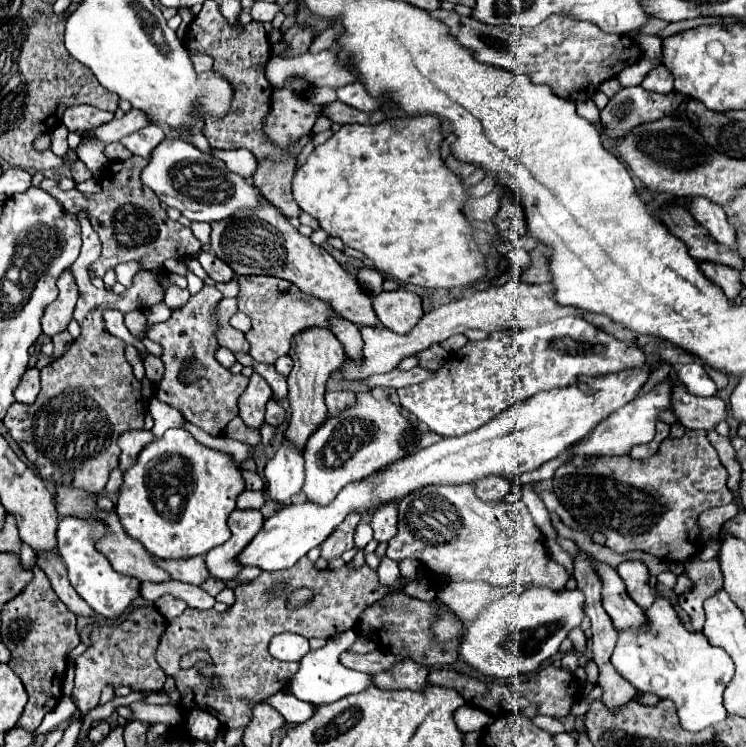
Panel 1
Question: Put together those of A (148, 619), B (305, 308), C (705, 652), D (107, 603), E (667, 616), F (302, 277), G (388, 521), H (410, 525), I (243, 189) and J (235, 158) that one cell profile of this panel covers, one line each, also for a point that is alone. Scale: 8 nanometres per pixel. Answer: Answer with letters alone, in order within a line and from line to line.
A
B
C E
D
F
G
H
I
J

